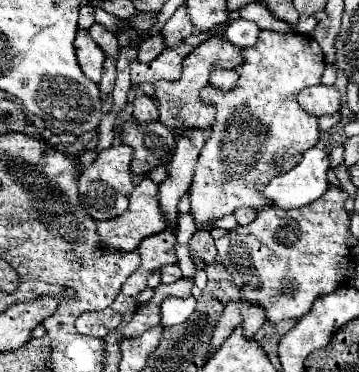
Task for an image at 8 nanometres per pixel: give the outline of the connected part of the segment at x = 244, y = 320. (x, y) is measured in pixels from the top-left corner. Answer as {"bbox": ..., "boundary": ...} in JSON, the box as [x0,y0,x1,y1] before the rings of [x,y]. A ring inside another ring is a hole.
{"bbox":[208,300,266,356],"boundary":[[[246,300],[228,302],[226,308],[222,310],[222,316],[220,316],[216,328],[214,328],[212,346],[210,346],[208,356],[220,348],[220,342],[224,342],[238,324],[252,324],[250,330],[244,330],[244,334],[248,334],[252,338],[258,332],[258,328],[264,324],[264,320],[266,320],[266,316],[264,316],[264,308],[260,304],[250,304]]]}

